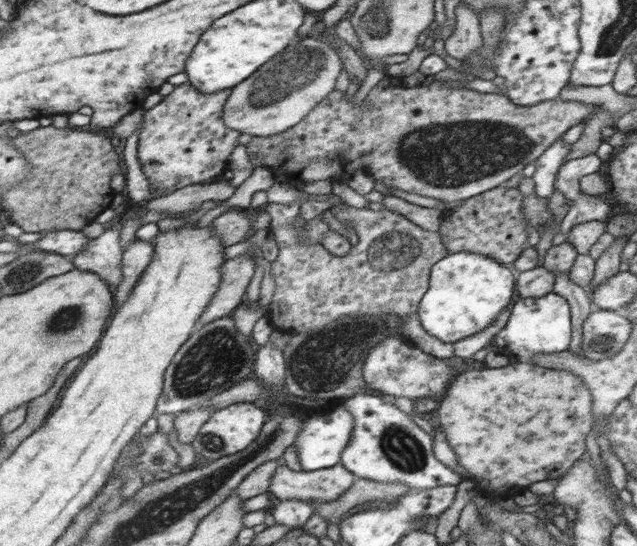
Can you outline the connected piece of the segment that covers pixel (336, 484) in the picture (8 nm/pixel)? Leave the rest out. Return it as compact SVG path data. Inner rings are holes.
M340 463L301 471L281 465L272 478L269 494L279 501L330 502L348 491L355 479L355 475Z

